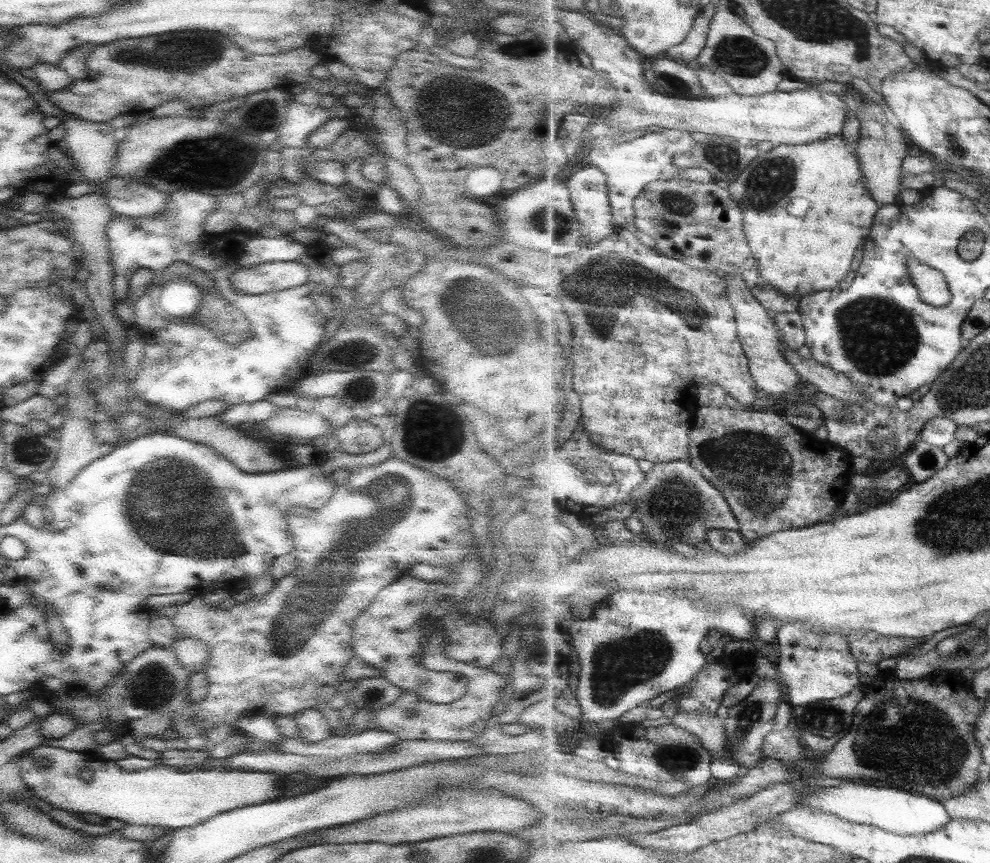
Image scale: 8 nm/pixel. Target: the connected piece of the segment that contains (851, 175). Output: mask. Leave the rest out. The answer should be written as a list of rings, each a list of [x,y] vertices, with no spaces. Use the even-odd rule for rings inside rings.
[[[837,136],[837,137],[832,137],[832,138],[829,138],[829,139],[825,139],[825,140],[819,140],[819,141],[815,141],[815,142],[811,142],[811,143],[809,143],[809,144],[807,144],[807,143],[803,143],[803,144],[798,144],[798,145],[797,145],[797,146],[789,146],[789,145],[779,145],[779,146],[776,146],[776,147],[775,147],[775,146],[773,146],[773,148],[772,148],[772,149],[771,149],[771,150],[770,150],[770,151],[768,151],[768,152],[766,152],[766,153],[762,153],[762,152],[761,152],[761,153],[760,153],[760,155],[759,155],[759,156],[758,156],[758,157],[757,157],[757,158],[755,158],[755,160],[752,160],[752,161],[751,161],[751,162],[750,162],[750,164],[749,164],[749,165],[747,165],[747,166],[746,166],[746,168],[745,168],[745,169],[743,169],[743,170],[741,170],[741,172],[739,172],[739,174],[738,174],[738,177],[735,177],[735,178],[734,178],[734,179],[733,179],[733,180],[732,180],[732,181],[731,181],[731,182],[730,182],[730,183],[729,183],[729,191],[730,191],[730,193],[731,193],[731,196],[732,196],[732,197],[733,197],[733,198],[734,198],[734,199],[735,199],[735,200],[736,200],[736,201],[737,201],[737,202],[738,202],[738,203],[739,203],[739,206],[742,206],[742,209],[743,209],[743,216],[744,216],[744,230],[745,230],[745,231],[746,231],[746,237],[747,237],[747,240],[748,240],[748,243],[749,243],[749,246],[750,246],[750,247],[751,247],[751,250],[752,250],[752,253],[753,253],[753,254],[754,254],[754,257],[755,257],[755,258],[756,258],[756,259],[757,259],[757,262],[758,262],[758,268],[757,268],[757,272],[758,272],[758,274],[759,274],[759,275],[760,275],[760,276],[761,276],[761,278],[763,278],[763,280],[765,280],[765,282],[767,282],[767,284],[770,284],[770,285],[771,285],[771,286],[772,286],[772,287],[773,287],[773,288],[776,288],[776,289],[777,289],[777,290],[780,290],[780,291],[781,291],[781,292],[782,292],[782,293],[783,293],[783,294],[784,294],[784,295],[785,295],[785,296],[790,296],[790,297],[791,297],[791,298],[795,298],[795,297],[796,297],[796,296],[801,296],[801,298],[802,298],[802,297],[803,297],[803,296],[807,296],[807,295],[808,295],[808,294],[811,294],[811,293],[813,293],[813,292],[821,292],[821,291],[823,291],[823,290],[831,290],[831,291],[833,291],[833,290],[835,290],[835,289],[837,289],[837,288],[838,288],[838,287],[839,287],[839,284],[841,284],[841,282],[843,282],[843,280],[845,280],[845,276],[847,276],[847,274],[849,274],[849,270],[852,270],[852,269],[854,269],[854,268],[855,268],[855,265],[856,265],[856,264],[857,264],[857,262],[858,262],[858,261],[859,261],[859,260],[853,260],[853,258],[859,258],[859,259],[860,259],[860,257],[861,257],[861,256],[855,256],[855,254],[860,254],[860,252],[857,252],[857,250],[859,250],[859,246],[861,246],[861,244],[863,244],[863,242],[865,242],[865,241],[866,241],[866,238],[867,238],[867,237],[868,237],[868,236],[869,236],[869,233],[870,233],[870,230],[871,230],[871,227],[872,227],[872,226],[873,226],[873,223],[874,223],[874,222],[875,222],[875,217],[876,217],[876,214],[877,214],[877,213],[878,213],[878,212],[879,212],[879,209],[880,209],[880,207],[881,207],[881,205],[880,205],[880,204],[879,204],[879,203],[878,203],[878,202],[877,202],[877,201],[876,201],[876,200],[875,200],[875,199],[874,199],[874,198],[873,198],[873,196],[871,196],[871,195],[870,195],[870,190],[868,190],[868,188],[867,188],[867,187],[866,187],[866,182],[865,182],[865,181],[864,181],[864,174],[863,174],[863,171],[862,171],[862,166],[861,166],[861,163],[860,163],[860,160],[859,160],[859,159],[858,159],[858,154],[857,154],[857,153],[856,153],[856,151],[855,151],[855,144],[850,144],[850,143],[849,143],[849,142],[847,142],[847,141],[845,141],[845,140],[844,140],[844,139],[842,139],[842,137],[841,137],[841,136]],[[803,208],[805,208],[805,210],[807,210],[807,214],[805,214],[805,218],[803,218],[803,216],[801,216],[801,212],[799,212],[799,210],[803,210]],[[791,210],[797,210],[797,212],[799,212],[799,216],[795,216],[795,214],[791,214]]]

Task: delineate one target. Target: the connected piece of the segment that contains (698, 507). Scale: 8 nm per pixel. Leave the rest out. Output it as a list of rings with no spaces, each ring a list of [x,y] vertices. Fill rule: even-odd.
[[[690,460],[654,464],[646,474],[647,478],[632,490],[631,500],[635,508],[633,516],[641,520],[645,536],[651,544],[661,546],[669,544],[667,546],[669,550],[672,548],[670,544],[678,541],[696,546],[693,536],[695,524],[702,524],[706,530],[740,529],[740,522],[730,507],[726,495],[705,478]]]

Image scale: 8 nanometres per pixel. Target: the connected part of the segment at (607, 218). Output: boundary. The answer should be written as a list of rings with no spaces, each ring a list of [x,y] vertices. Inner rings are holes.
[[[585,162],[581,170],[575,170],[571,174],[567,172],[564,177],[567,180],[578,221],[581,223],[582,242],[585,242],[585,246],[591,247],[615,233],[617,226],[612,213],[606,174],[596,166]]]

